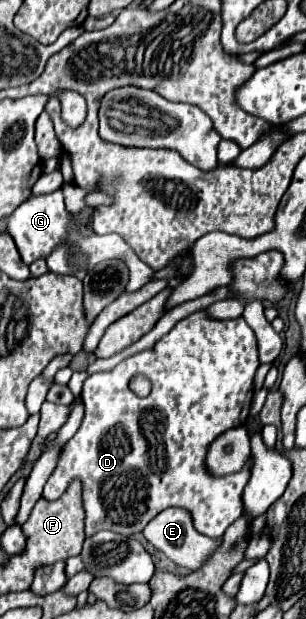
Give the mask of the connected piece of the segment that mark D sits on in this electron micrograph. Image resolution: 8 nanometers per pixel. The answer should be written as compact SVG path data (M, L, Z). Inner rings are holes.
M197 311L193 315L189 315L187 319L181 319L177 321L177 325L167 333L167 337L159 339L151 349L145 349L141 353L135 353L127 359L123 359L115 369L111 371L99 371L99 373L91 373L85 383L83 383L83 391L81 391L81 401L85 405L85 417L83 417L83 423L81 427L77 429L77 433L63 445L61 453L59 453L59 459L57 459L57 465L51 473L51 477L47 479L45 483L45 489L43 489L43 497L53 501L57 497L61 497L69 483L73 479L79 479L83 483L83 489L85 489L85 535L91 537L95 535L97 531L103 531L103 529L109 529L109 531L115 531L115 533L121 533L121 535L133 535L133 533L139 533L143 531L143 527L163 509L167 507L185 507L191 511L193 519L195 519L195 529L199 529L203 535L207 537L219 537L225 533L225 529L239 519L239 515L243 513L243 505L241 505L241 493L243 493L243 487L247 485L247 479L249 479L249 473L247 469L243 469L243 473L233 473L229 477L211 477L209 473L205 473L205 465L203 465L203 459L205 459L205 453L209 443L221 435L223 431L227 429L233 429L233 427L241 427L249 415L249 407L251 407L251 395L253 395L253 375L259 367L259 359L257 359L257 343L255 343L255 333L253 329L245 323L243 317L237 317L237 319L227 319L227 321L219 321L219 319L209 319L203 311ZM135 375L143 375L151 381L153 389L151 393L141 399L137 397L131 389L129 389L129 381L135 377Z

